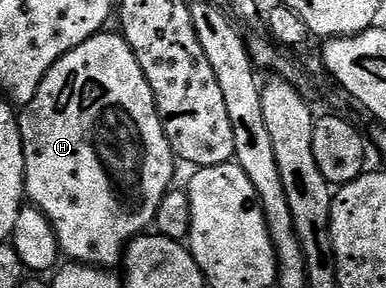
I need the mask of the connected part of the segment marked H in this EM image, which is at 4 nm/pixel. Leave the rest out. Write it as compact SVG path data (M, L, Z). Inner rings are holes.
M102 32L93 38L88 38L83 44L79 44L79 48L63 55L47 72L43 84L39 84L39 92L35 92L35 100L31 100L31 104L24 106L19 114L23 160L25 161L25 193L28 201L41 210L45 219L52 224L60 253L64 257L65 254L69 257L66 259L82 266L98 268L113 268L116 262L118 265L122 261L125 247L153 226L153 217L157 215L159 200L163 200L163 196L174 185L175 155L163 132L163 124L157 111L155 96L151 92L151 84L147 76L143 76L143 68L139 68L139 60L133 49L126 44L125 39L120 33L109 33Z

